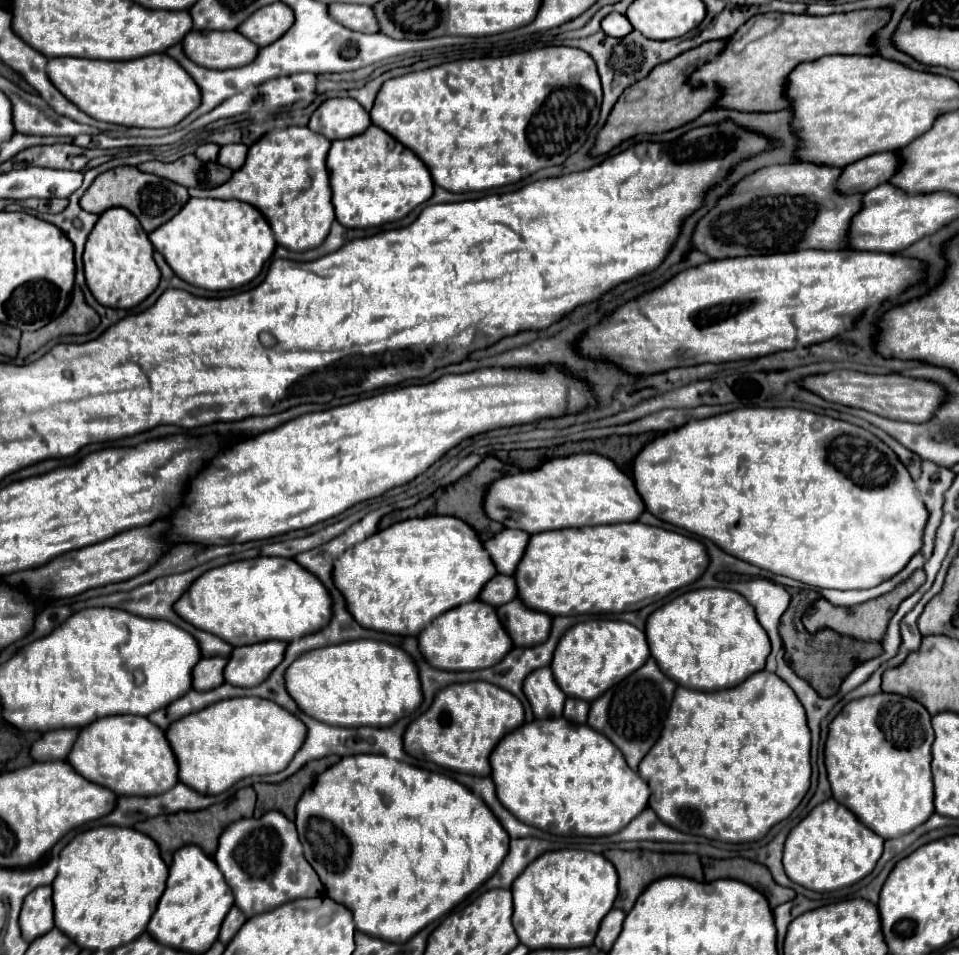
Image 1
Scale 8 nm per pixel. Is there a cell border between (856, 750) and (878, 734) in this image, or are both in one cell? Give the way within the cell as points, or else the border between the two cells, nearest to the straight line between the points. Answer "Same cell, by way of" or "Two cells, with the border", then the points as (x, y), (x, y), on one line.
Same cell, by way of (854, 747), (862, 742)

